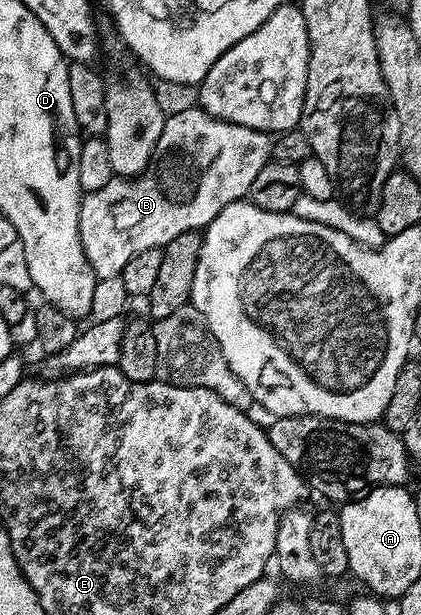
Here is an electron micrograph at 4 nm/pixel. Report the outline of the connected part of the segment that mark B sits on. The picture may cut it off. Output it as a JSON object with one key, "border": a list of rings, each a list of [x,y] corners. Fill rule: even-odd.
{"border":[[[200,107],[193,108],[182,109],[179,113],[171,112],[167,116],[164,131],[160,131],[160,139],[156,143],[156,151],[152,151],[148,167],[138,177],[127,179],[115,175],[105,187],[100,187],[100,191],[83,196],[78,230],[86,261],[95,278],[119,276],[128,259],[140,255],[140,251],[161,249],[172,243],[176,235],[205,230],[212,219],[216,219],[216,215],[228,207],[228,203],[241,201],[249,194],[252,179],[256,179],[260,167],[272,160],[271,134],[221,121]]]}

